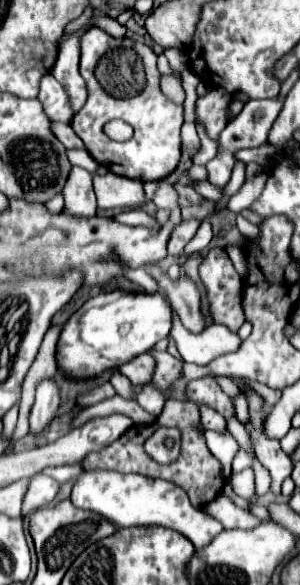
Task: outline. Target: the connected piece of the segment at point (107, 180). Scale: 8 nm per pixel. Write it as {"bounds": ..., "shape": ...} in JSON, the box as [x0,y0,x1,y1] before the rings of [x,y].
{"bounds":[94,172,146,208],"shape":[[[112,172],[98,176],[94,174],[94,190],[98,198],[98,208],[140,208],[146,204],[144,182],[116,176]]]}

